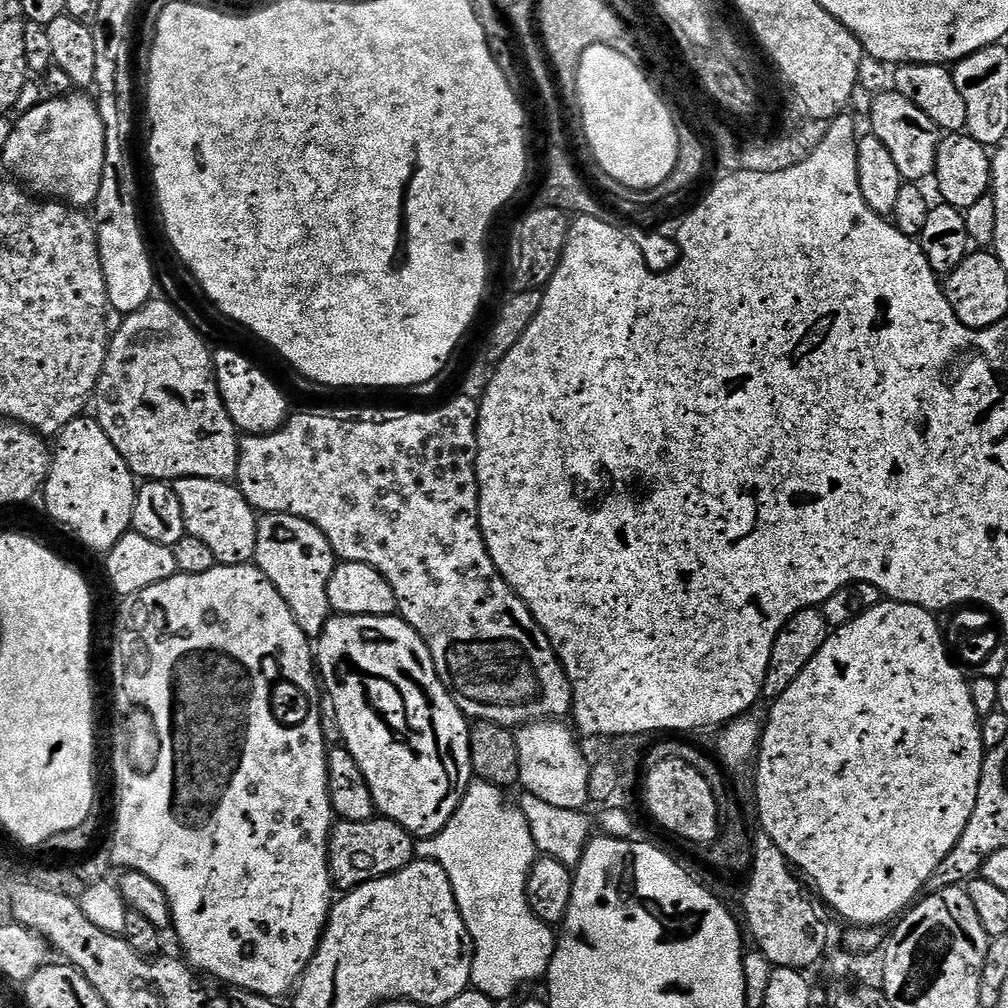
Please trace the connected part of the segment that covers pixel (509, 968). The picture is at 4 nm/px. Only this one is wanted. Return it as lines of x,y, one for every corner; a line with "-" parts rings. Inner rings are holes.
473,779
468,785
466,794
462,798
462,802
458,806
458,810
454,810
454,814
450,818
450,822
446,822
446,826
436,836
430,836
421,839
418,844
418,852
421,857
433,860
438,866
442,866
442,870
446,870
446,878
450,878
450,886
454,890
454,898
458,902
458,910
462,914
462,918
466,922
466,930
470,930
470,938
472,939
472,982
471,987
477,992
486,994
490,999
497,1002
508,1000
515,994
519,988
524,988
527,984
532,984
535,980
543,981
548,975
548,967
552,961
552,955
556,949
557,933
553,931
549,925
539,920
530,910
528,899
526,898
526,882
528,875
532,869
532,863
538,859
538,853
534,846
534,838
530,834
530,826
526,822
526,818
520,812
519,807
515,803
508,804
505,789
499,788
496,784
491,784
485,780

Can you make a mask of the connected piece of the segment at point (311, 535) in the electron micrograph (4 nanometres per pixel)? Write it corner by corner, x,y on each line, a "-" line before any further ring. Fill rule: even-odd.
263,513
256,521
256,567
274,582
274,590
282,594
286,606
290,606
290,614
294,614
294,622
310,638
318,638
333,615
330,606
330,578
338,563
334,550
309,520
298,518
294,514

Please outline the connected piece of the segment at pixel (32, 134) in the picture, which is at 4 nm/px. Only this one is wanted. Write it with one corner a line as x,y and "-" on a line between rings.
88,94
76,95
80,96
60,96
57,100
44,100
41,104
34,105
20,121
17,119
10,134
10,142
6,142
2,160
5,166
17,176
13,177
27,185
33,193
84,210
95,205
98,198
98,190
102,186
103,163
106,159
108,139
102,118
99,116
97,101
91,95
88,97

